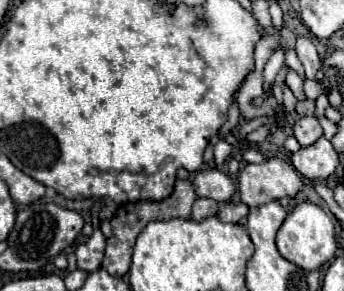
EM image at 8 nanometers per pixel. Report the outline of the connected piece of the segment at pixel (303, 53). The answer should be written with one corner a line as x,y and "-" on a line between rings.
298,36
298,40
296,40
296,54
298,54
300,62
304,64
306,78
316,78
316,72
318,72
320,66
322,66
322,60
320,60
320,56
318,56
316,46
314,46
308,38

